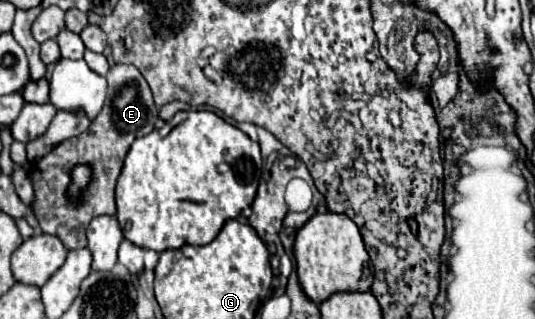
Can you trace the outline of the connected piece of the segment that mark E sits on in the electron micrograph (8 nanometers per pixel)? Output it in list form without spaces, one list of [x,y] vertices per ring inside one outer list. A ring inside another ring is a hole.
[[[113,65],[107,73],[107,83],[107,101],[97,119],[93,119],[93,123],[89,125],[89,131],[73,139],[65,139],[65,143],[53,147],[49,155],[33,163],[29,173],[35,189],[35,201],[31,209],[39,221],[39,227],[43,229],[43,233],[59,237],[67,249],[87,247],[85,229],[93,217],[115,215],[115,185],[121,175],[125,155],[137,137],[143,137],[155,129],[155,121],[159,119],[159,109],[153,103],[149,85],[137,67]],[[77,163],[93,165],[93,181],[85,191],[83,205],[71,203],[65,197],[65,187],[69,185],[69,171]],[[79,231],[83,231],[83,237],[79,237]]]

